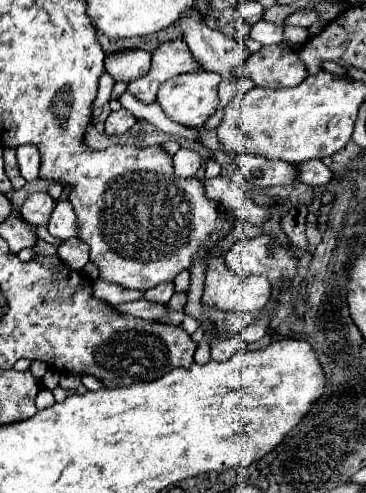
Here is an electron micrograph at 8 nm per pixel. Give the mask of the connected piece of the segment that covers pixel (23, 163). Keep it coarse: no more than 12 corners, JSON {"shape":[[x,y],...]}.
{"shape":[[17,148],[21,176],[31,182],[39,174],[39,150]]}

